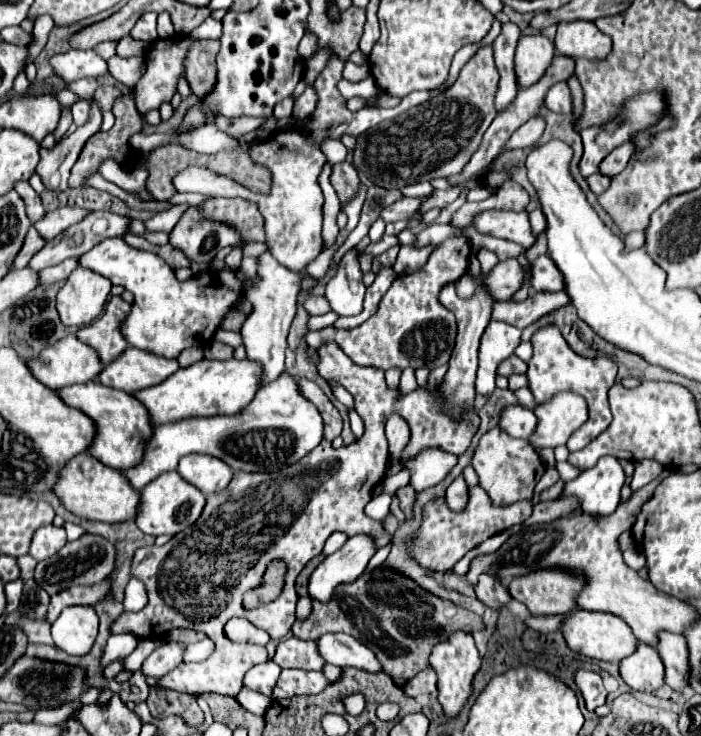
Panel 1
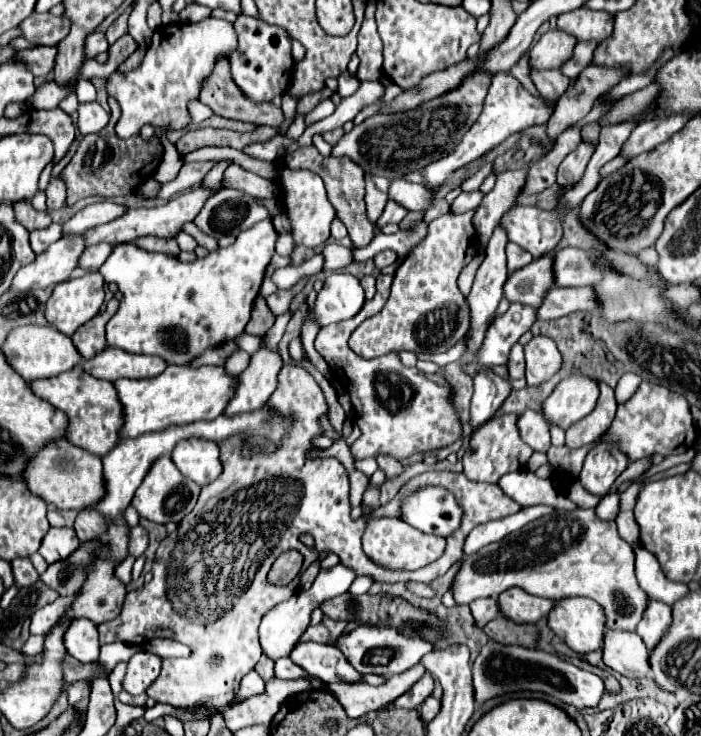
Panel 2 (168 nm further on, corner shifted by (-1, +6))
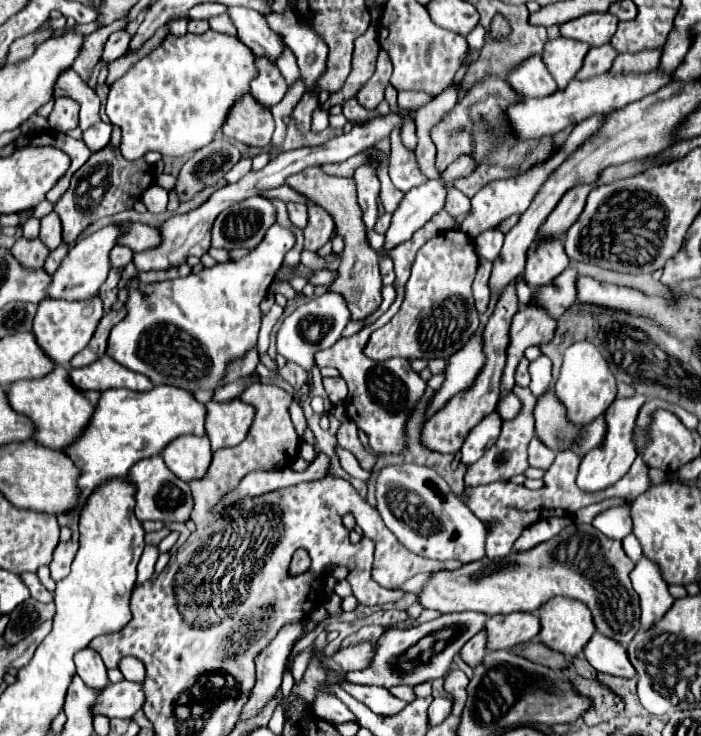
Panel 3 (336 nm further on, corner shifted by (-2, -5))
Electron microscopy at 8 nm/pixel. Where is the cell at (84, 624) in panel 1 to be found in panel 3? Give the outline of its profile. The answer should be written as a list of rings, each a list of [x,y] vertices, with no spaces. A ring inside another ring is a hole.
[[[86,647],[82,651],[78,651],[74,655],[74,663],[76,663],[76,673],[82,677],[82,681],[92,687],[92,689],[104,689],[108,685],[108,675],[106,675],[106,667],[100,659],[100,655]]]

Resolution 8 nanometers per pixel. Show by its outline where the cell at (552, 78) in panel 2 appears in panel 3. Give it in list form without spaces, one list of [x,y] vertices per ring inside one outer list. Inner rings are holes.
[[[532,55],[532,57],[524,59],[520,65],[516,65],[508,73],[508,83],[524,99],[546,97],[546,95],[552,95],[558,89],[556,81],[548,73],[540,55]]]

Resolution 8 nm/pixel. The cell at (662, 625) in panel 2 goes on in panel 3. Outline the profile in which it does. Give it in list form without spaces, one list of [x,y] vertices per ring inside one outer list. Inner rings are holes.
[[[642,557],[634,571],[630,573],[634,591],[640,597],[642,607],[642,627],[650,627],[658,621],[674,603],[674,597],[668,593],[668,583],[662,579],[658,563]]]

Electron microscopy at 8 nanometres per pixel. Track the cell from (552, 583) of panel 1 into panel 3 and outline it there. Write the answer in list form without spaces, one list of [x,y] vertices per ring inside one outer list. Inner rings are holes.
[[[532,613],[494,615],[486,621],[486,649],[510,651],[512,647],[534,639],[540,631],[540,621]]]

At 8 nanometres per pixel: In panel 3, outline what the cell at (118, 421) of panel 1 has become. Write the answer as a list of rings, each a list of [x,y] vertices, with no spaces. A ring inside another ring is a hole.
[[[54,367],[42,379],[16,381],[6,389],[10,407],[14,407],[14,411],[26,415],[34,423],[32,439],[58,451],[70,445],[84,431],[84,425],[86,421],[90,421],[90,415],[94,413],[94,407],[98,403],[98,395],[98,391],[78,391],[76,387],[72,387],[66,367]]]

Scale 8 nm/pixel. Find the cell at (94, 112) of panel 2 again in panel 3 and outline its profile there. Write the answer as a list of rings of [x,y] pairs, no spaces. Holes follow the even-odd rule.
[[[100,121],[100,123],[92,125],[92,127],[84,133],[84,143],[88,145],[88,149],[90,149],[92,153],[96,153],[96,151],[104,149],[104,147],[110,143],[110,135],[112,135],[112,125]]]

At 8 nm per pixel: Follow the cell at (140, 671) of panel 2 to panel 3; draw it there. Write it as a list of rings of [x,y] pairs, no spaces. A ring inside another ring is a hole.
[[[120,681],[116,685],[108,685],[98,699],[94,701],[92,715],[106,715],[108,719],[114,717],[132,717],[142,707],[142,685],[132,681]]]

